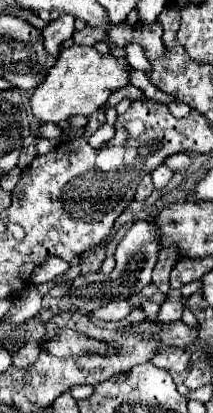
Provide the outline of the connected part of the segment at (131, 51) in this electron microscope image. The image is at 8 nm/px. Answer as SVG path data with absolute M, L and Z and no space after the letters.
M134 43L128 45L128 47L126 47L126 57L128 57L128 63L134 65L134 69L148 71L148 73L150 73L150 63L148 63L148 59L144 57L142 47L138 47L138 45L134 45Z

